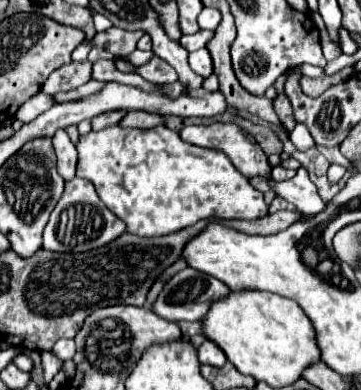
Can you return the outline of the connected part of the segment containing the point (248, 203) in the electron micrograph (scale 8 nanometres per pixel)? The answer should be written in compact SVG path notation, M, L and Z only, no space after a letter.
M115 125L101 131L91 131L87 135L81 135L77 151L77 177L83 177L95 185L101 201L119 219L125 221L127 231L133 235L161 237L195 225L199 219L205 217L259 219L267 215L267 203L263 201L263 193L249 185L249 179L245 179L231 165L225 153L185 143L177 131L165 125L157 125L151 129L121 129Z

